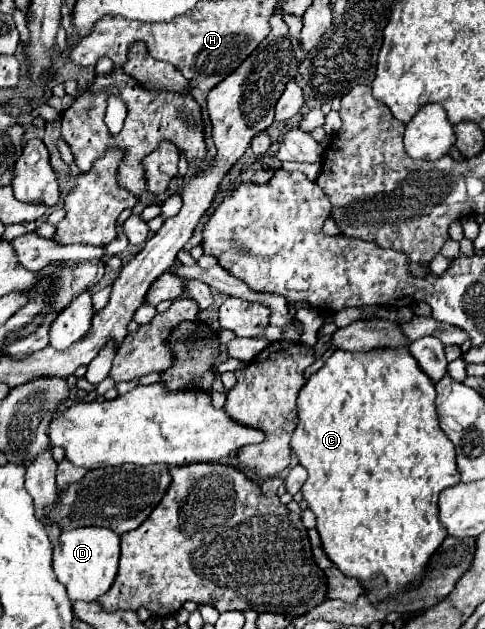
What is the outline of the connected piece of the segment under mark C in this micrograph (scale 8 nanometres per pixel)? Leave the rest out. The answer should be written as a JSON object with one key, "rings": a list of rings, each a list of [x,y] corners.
{"rings":[[[417,338],[409,350],[403,346],[371,352],[335,350],[323,368],[305,382],[297,398],[299,426],[293,432],[291,450],[309,472],[301,488],[303,498],[317,516],[317,532],[329,560],[345,576],[359,578],[371,592],[371,602],[419,580],[429,556],[447,536],[437,518],[437,498],[441,490],[459,484],[459,472],[455,448],[443,434],[435,412],[433,382],[443,378],[445,370],[445,346],[437,338]]]}

